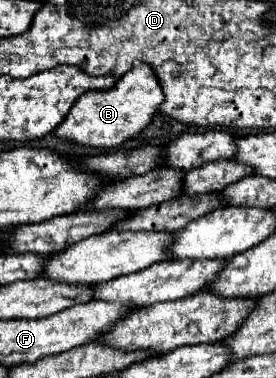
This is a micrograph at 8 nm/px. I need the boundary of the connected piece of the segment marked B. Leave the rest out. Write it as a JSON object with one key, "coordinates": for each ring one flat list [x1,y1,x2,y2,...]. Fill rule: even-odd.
{"coordinates":[[136,61,134,67,118,79,118,83,106,91,86,91,68,111,66,119,54,129,58,139,76,143,90,149,116,149,124,141,138,135,156,113,158,105,164,101,160,83,154,71]]}

